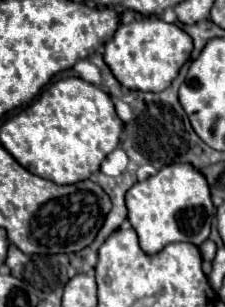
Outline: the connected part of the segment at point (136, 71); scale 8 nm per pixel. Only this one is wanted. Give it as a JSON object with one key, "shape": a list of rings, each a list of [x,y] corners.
{"shape":[[[149,17],[133,21],[129,25],[119,25],[113,39],[105,43],[103,59],[123,87],[137,91],[163,91],[179,75],[183,63],[189,61],[193,51],[193,39],[173,23]]]}

